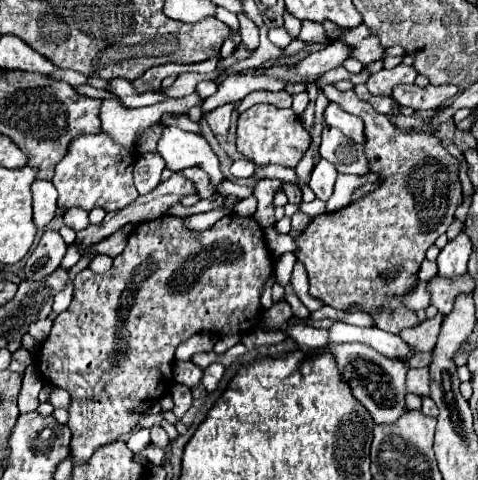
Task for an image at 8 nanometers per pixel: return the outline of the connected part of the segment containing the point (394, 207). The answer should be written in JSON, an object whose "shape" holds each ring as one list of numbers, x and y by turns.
{"shape":[[322,85,322,93,328,101,340,105,346,113,358,115,366,125,366,155,370,159,372,171,380,173,380,187,366,195,362,201,352,203,336,213,324,213,310,221,306,231,296,239,298,261,304,263,310,295,320,299,324,305,346,311,358,305,364,313,372,315,374,327,398,335,402,329,416,327,420,321,414,311,410,311,402,299,410,295,418,283,418,269,426,257,426,251,434,241,446,233,454,219,458,203,462,203,462,185,458,179,458,159,454,159,442,145,440,139,426,133,412,133,398,129,388,115,376,113,370,103,360,101,354,91,338,91,334,85]]}

